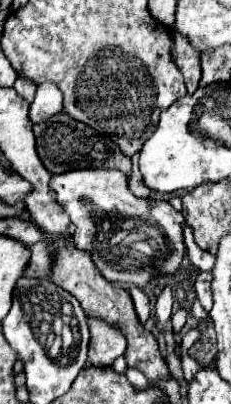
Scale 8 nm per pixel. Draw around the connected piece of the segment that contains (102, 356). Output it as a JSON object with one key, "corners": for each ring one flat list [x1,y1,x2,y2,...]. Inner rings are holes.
{"corners":[[88,318,88,326,90,326,90,350,88,350,90,364,98,368,112,366,114,360,124,354,126,338,116,328,96,318]]}

